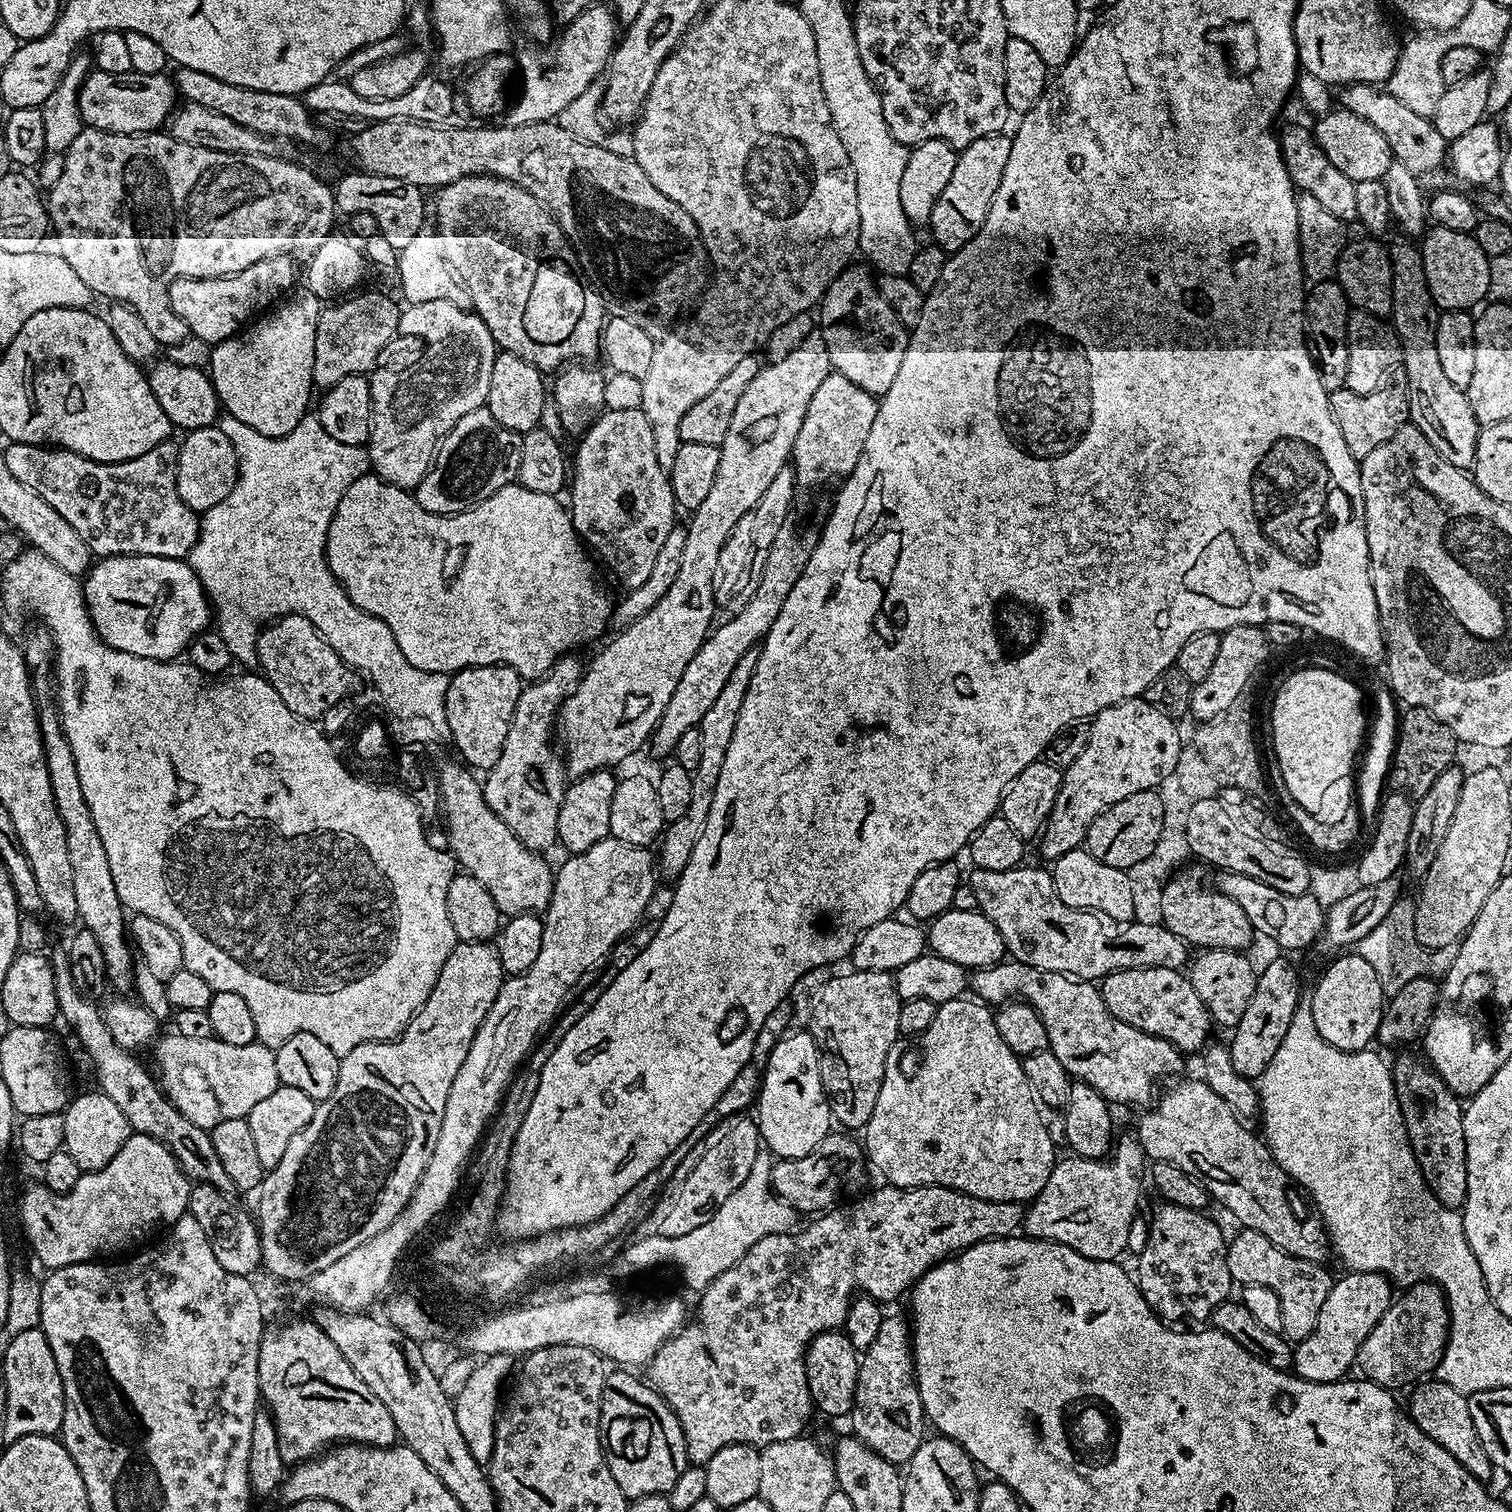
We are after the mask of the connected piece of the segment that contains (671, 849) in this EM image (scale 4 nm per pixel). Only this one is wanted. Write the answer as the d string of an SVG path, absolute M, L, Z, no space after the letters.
M755 647L739 659L737 666L731 671L726 686L719 691L718 698L711 703L710 710L703 714L698 725L702 738L702 758L698 762L698 770L692 773L692 792L690 806L682 818L671 821L659 837L660 856L658 852L658 868L668 882L675 881L682 874L686 862L690 862L690 854L694 854L694 845L702 838L702 830L706 830L706 818L710 818L710 802L714 802L714 786L718 786L718 774L722 774L722 761L726 758L726 750L730 747L730 738L734 738L734 722L738 722L738 710L742 710L742 701L746 698L746 690L750 690L750 678L754 678L754 670L758 666L760 648Z

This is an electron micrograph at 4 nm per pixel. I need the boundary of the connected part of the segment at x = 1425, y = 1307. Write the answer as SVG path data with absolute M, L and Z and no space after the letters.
M1425 1282L1405 1287L1401 1292L1404 1293L1401 1296L1399 1293L1393 1299L1386 1314L1382 1314L1378 1326L1370 1330L1366 1342L1362 1342L1356 1355L1356 1364L1364 1371L1361 1372L1363 1379L1372 1380L1389 1390L1397 1390L1403 1384L1415 1385L1421 1378L1435 1373L1448 1344L1448 1299L1445 1298L1444 1291L1435 1282Z

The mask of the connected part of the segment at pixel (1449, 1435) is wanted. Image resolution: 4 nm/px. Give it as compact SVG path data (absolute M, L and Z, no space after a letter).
M1424 1378L1411 1389L1412 1397L1406 1400L1407 1415L1412 1417L1414 1423L1442 1450L1447 1450L1458 1458L1458 1462L1473 1480L1488 1482L1494 1475L1494 1469L1486 1450L1482 1450L1482 1442L1478 1438L1478 1430L1474 1430L1474 1418L1470 1418L1470 1406L1468 1397L1462 1395L1454 1386L1446 1386L1446 1382L1435 1378Z

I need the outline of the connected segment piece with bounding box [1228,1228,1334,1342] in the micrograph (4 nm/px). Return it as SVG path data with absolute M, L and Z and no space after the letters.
M1240 1228L1237 1233L1228 1240L1228 1265L1233 1281L1270 1286L1270 1290L1278 1294L1278 1302L1282 1302L1283 1335L1292 1342L1306 1339L1310 1330L1314 1330L1314 1322L1318 1322L1322 1302L1326 1302L1326 1294L1330 1294L1334 1276L1327 1272L1324 1264L1306 1262L1306 1258L1294 1258L1286 1254L1286 1250L1278 1250L1278 1246L1258 1234L1258 1230Z

